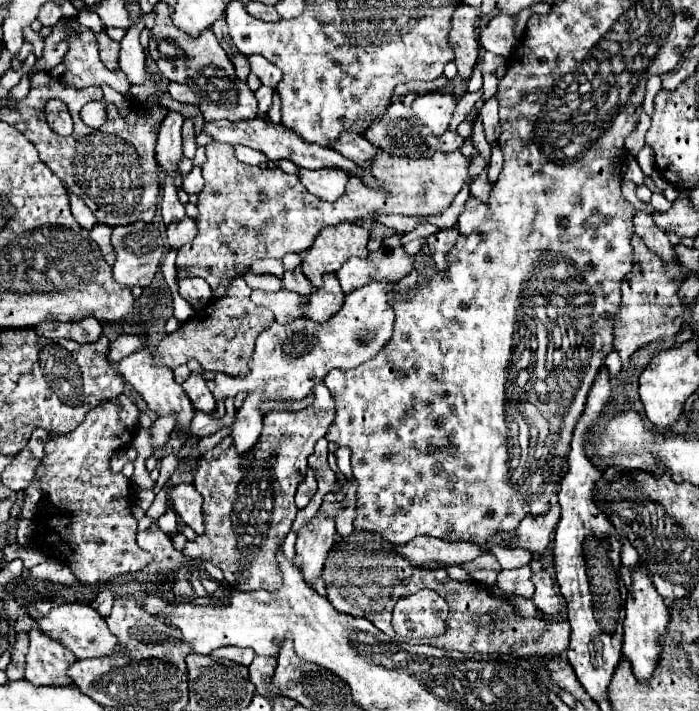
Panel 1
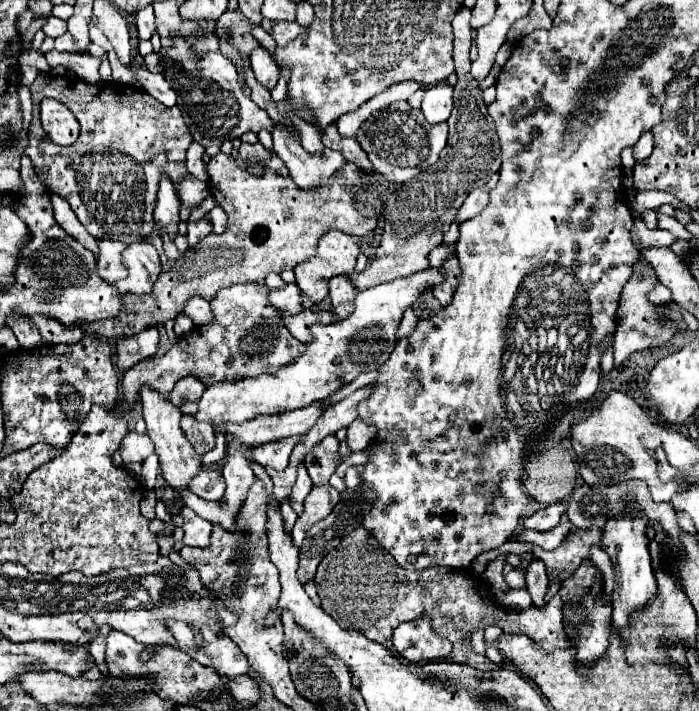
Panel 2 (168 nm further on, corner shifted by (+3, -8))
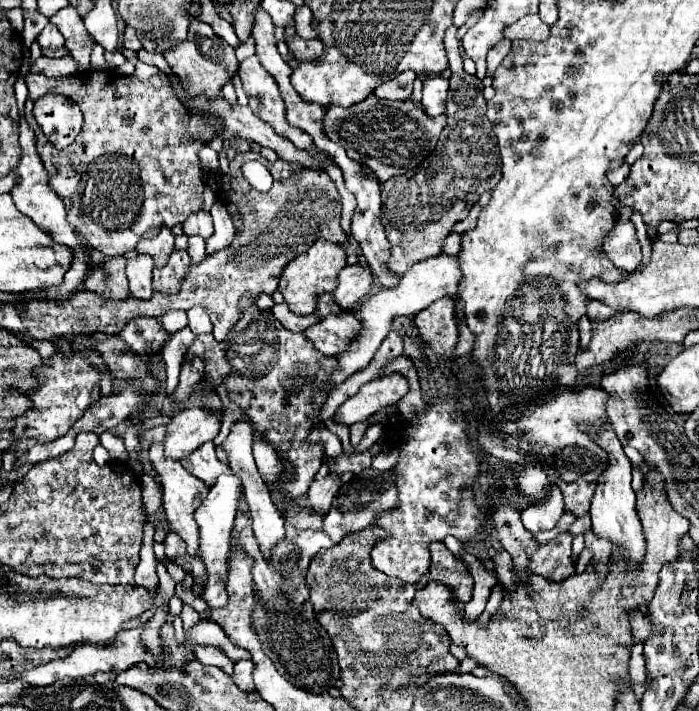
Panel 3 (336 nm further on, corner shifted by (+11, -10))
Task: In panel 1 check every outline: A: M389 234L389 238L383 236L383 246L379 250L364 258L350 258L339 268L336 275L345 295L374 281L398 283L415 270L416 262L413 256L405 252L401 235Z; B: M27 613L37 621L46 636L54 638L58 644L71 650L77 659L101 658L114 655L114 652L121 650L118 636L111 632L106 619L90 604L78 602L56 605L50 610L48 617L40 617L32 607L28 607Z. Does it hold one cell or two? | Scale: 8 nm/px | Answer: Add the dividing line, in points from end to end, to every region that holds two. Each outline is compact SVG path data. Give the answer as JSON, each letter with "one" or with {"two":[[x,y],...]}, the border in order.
{"A":"one","B":"one"}

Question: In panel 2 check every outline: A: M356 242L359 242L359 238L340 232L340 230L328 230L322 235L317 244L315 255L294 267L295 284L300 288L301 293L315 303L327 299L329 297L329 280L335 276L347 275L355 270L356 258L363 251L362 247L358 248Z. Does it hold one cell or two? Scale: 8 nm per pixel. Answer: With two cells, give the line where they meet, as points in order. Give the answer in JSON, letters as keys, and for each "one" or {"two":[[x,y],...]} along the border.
{"A":"one"}

